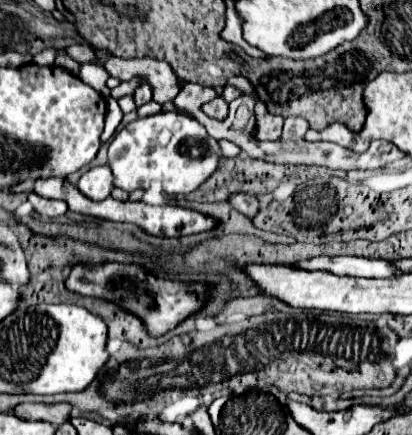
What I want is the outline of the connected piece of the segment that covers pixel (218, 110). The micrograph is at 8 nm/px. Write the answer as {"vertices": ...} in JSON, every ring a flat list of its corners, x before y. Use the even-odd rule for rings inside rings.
{"vertices":[[216,97,214,101,210,103,204,103,202,111,212,117,212,119,218,119,218,121,224,121,228,117,228,103,222,99,222,97]]}

